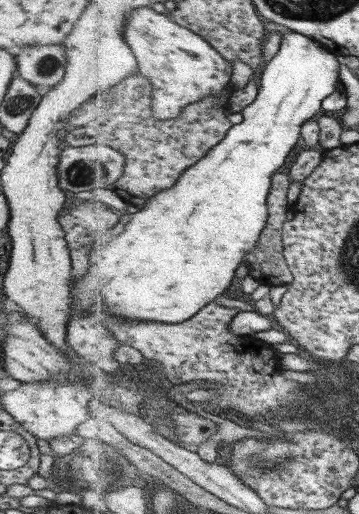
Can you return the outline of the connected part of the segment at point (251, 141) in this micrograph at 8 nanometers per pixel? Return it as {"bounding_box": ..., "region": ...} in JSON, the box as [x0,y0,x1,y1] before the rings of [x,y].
{"bounding_box":[70,28,341,324],"region":[[[282,28],[284,32],[280,51],[277,56],[271,60],[261,72],[258,73],[260,77],[260,89],[258,90],[258,97],[254,100],[252,105],[242,110],[244,119],[241,124],[233,125],[228,132],[228,136],[220,142],[219,145],[214,146],[209,153],[207,153],[196,165],[189,167],[181,176],[180,180],[176,182],[171,188],[161,191],[159,194],[152,196],[147,200],[144,207],[135,209],[127,213],[122,209],[122,216],[120,221],[113,227],[111,232],[105,231],[103,234],[96,232],[94,239],[89,244],[89,280],[87,276],[74,281],[74,288],[72,288],[73,306],[70,308],[75,312],[75,315],[81,315],[81,312],[87,312],[89,304],[107,304],[109,313],[113,312],[122,319],[129,319],[130,321],[155,321],[166,322],[169,324],[179,324],[188,321],[190,318],[196,316],[201,309],[211,304],[213,300],[217,300],[225,290],[229,290],[229,286],[233,284],[233,278],[237,274],[237,268],[241,262],[245,262],[246,257],[253,249],[256,248],[260,242],[262,233],[268,226],[269,210],[268,210],[268,196],[273,186],[273,175],[279,168],[285,166],[285,160],[289,158],[291,150],[299,144],[301,140],[301,128],[307,120],[311,120],[319,110],[323,109],[324,100],[331,96],[338,87],[340,82],[341,64],[337,60],[337,55],[331,51],[327,51],[319,42],[305,36],[300,32],[291,30],[290,28]]]}

